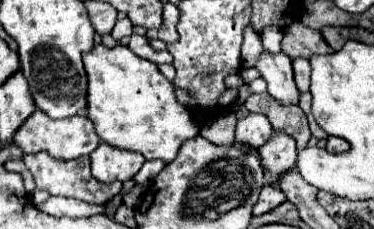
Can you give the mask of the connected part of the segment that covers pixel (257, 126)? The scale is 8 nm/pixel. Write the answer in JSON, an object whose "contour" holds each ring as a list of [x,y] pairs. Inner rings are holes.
{"contour":[[[248,113],[238,119],[236,123],[236,141],[250,145],[250,147],[260,147],[266,143],[268,135],[272,135],[272,125],[266,119],[266,115],[258,113]]]}

